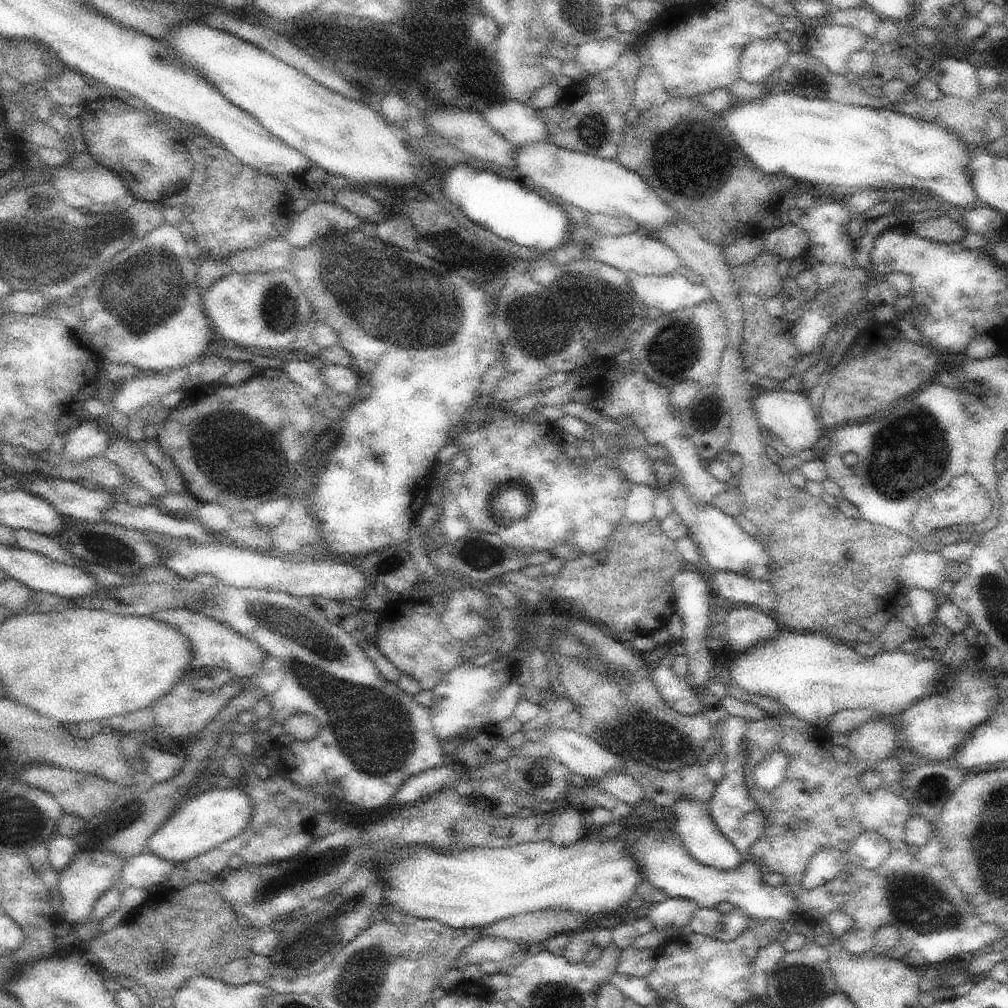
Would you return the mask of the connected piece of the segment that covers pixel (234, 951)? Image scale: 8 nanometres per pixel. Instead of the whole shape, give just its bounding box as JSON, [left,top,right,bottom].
[89,882,261,998]

